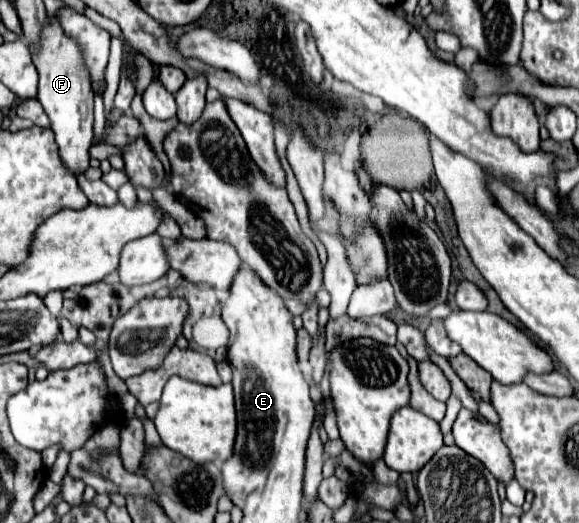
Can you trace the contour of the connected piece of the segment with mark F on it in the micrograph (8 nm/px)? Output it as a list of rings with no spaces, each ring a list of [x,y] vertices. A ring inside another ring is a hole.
[[[51,17],[51,23],[43,27],[41,47],[31,51],[33,63],[39,71],[37,99],[41,101],[51,121],[63,167],[73,175],[81,175],[89,169],[89,147],[93,145],[93,91],[81,49],[73,39],[63,33],[59,21]]]

